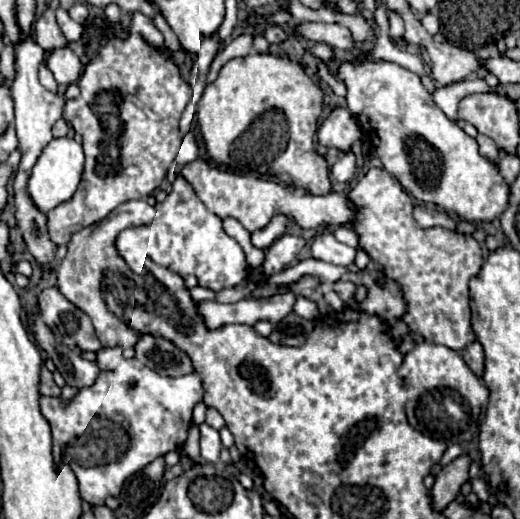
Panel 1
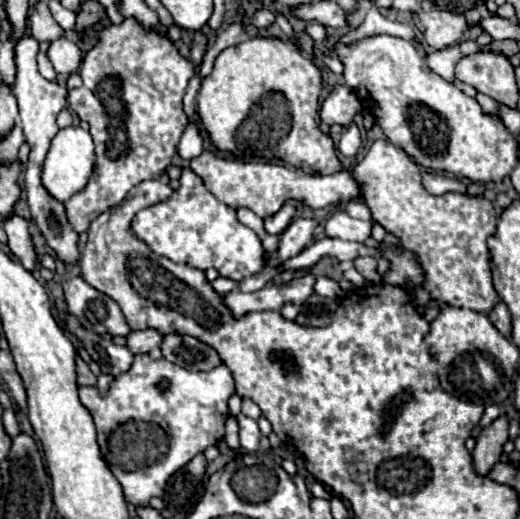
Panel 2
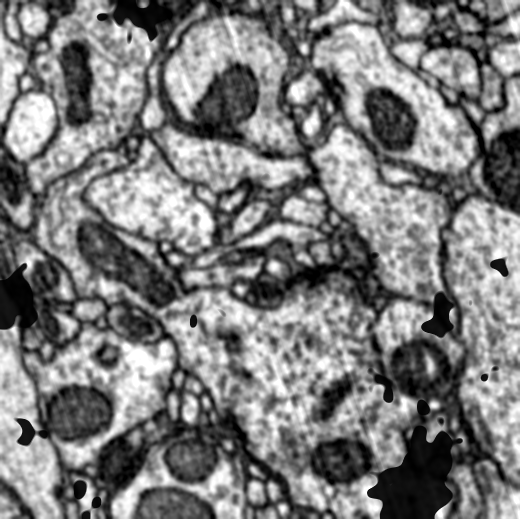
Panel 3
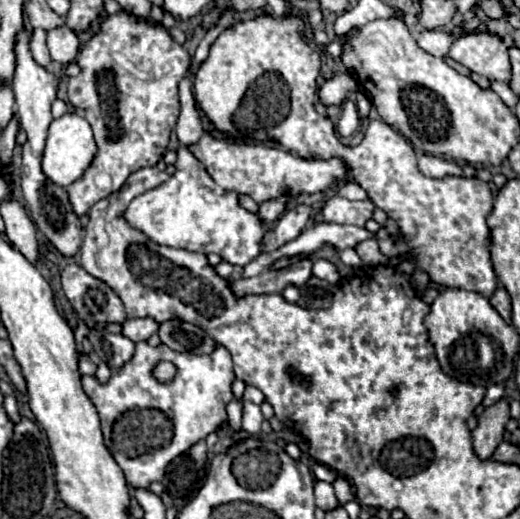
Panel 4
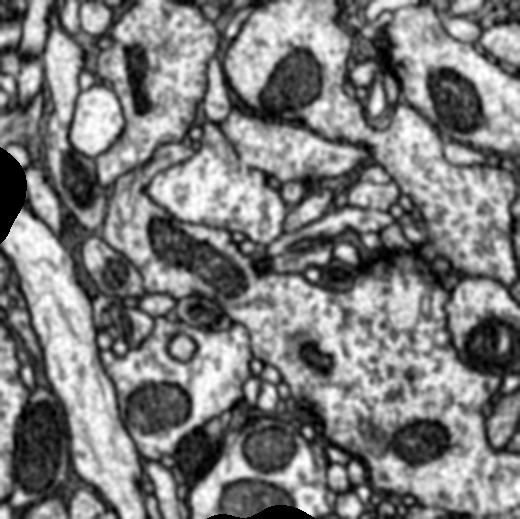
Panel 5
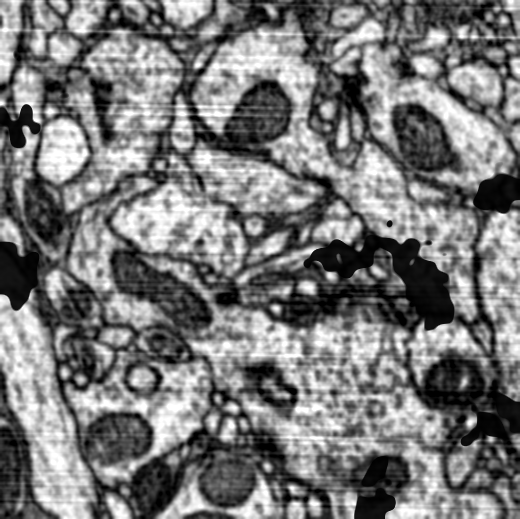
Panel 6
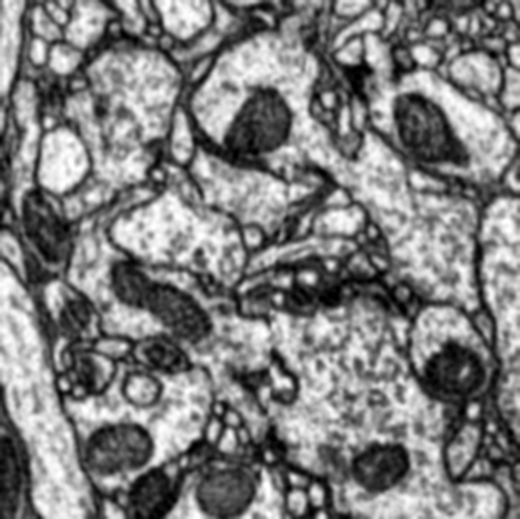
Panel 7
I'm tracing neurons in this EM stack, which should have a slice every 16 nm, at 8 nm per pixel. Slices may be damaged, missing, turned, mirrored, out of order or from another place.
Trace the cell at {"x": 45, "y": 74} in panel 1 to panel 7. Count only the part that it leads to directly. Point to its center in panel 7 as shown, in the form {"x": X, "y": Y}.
{"x": 38, "y": 54}

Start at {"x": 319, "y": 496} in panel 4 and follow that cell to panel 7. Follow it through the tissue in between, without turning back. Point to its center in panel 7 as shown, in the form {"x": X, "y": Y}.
{"x": 297, "y": 499}

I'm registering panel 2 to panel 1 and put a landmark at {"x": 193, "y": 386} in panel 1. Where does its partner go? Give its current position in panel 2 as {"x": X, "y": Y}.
{"x": 225, "y": 379}

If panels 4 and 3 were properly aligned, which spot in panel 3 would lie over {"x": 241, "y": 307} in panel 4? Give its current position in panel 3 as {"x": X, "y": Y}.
{"x": 189, "y": 297}

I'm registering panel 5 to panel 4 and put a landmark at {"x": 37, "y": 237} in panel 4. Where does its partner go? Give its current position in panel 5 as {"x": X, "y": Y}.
{"x": 61, "y": 208}

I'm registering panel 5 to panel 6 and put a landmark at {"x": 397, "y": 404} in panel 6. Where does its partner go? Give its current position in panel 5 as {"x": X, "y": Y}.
{"x": 437, "y": 367}

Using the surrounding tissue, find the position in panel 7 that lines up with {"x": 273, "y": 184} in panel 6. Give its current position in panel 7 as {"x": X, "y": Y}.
{"x": 272, "y": 194}

